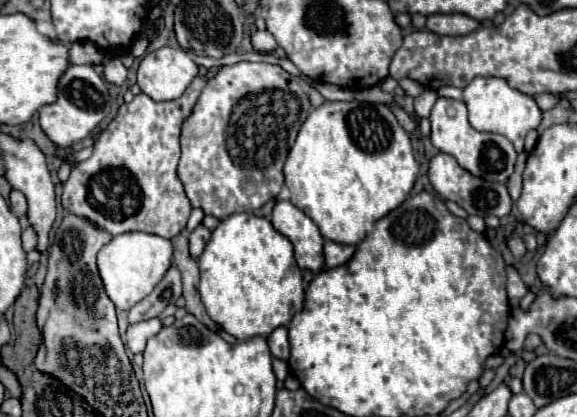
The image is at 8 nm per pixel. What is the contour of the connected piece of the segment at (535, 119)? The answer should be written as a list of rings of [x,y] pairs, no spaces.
[[[476,77],[472,83],[464,89],[464,103],[468,107],[470,115],[470,125],[478,131],[490,131],[490,133],[500,133],[508,137],[516,151],[524,151],[524,139],[526,133],[532,129],[538,129],[542,123],[542,109],[536,105],[536,101],[518,89],[512,89],[504,79],[500,77]]]

